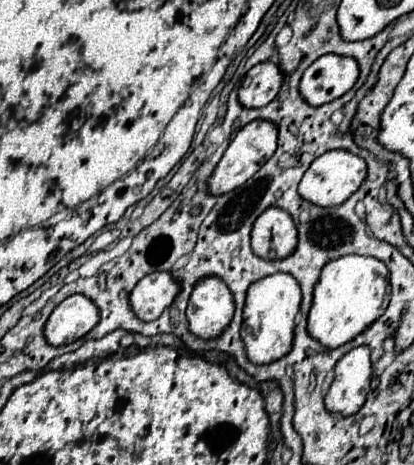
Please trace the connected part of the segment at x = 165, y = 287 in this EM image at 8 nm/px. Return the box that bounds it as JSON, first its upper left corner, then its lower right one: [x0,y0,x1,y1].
[130,271,178,321]

